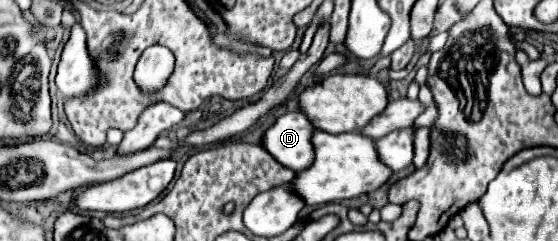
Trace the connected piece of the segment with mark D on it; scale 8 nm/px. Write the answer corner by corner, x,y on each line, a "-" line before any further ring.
286,112
264,132
262,146
280,162
284,168
302,172
314,160
314,148
310,136
314,126
300,112

